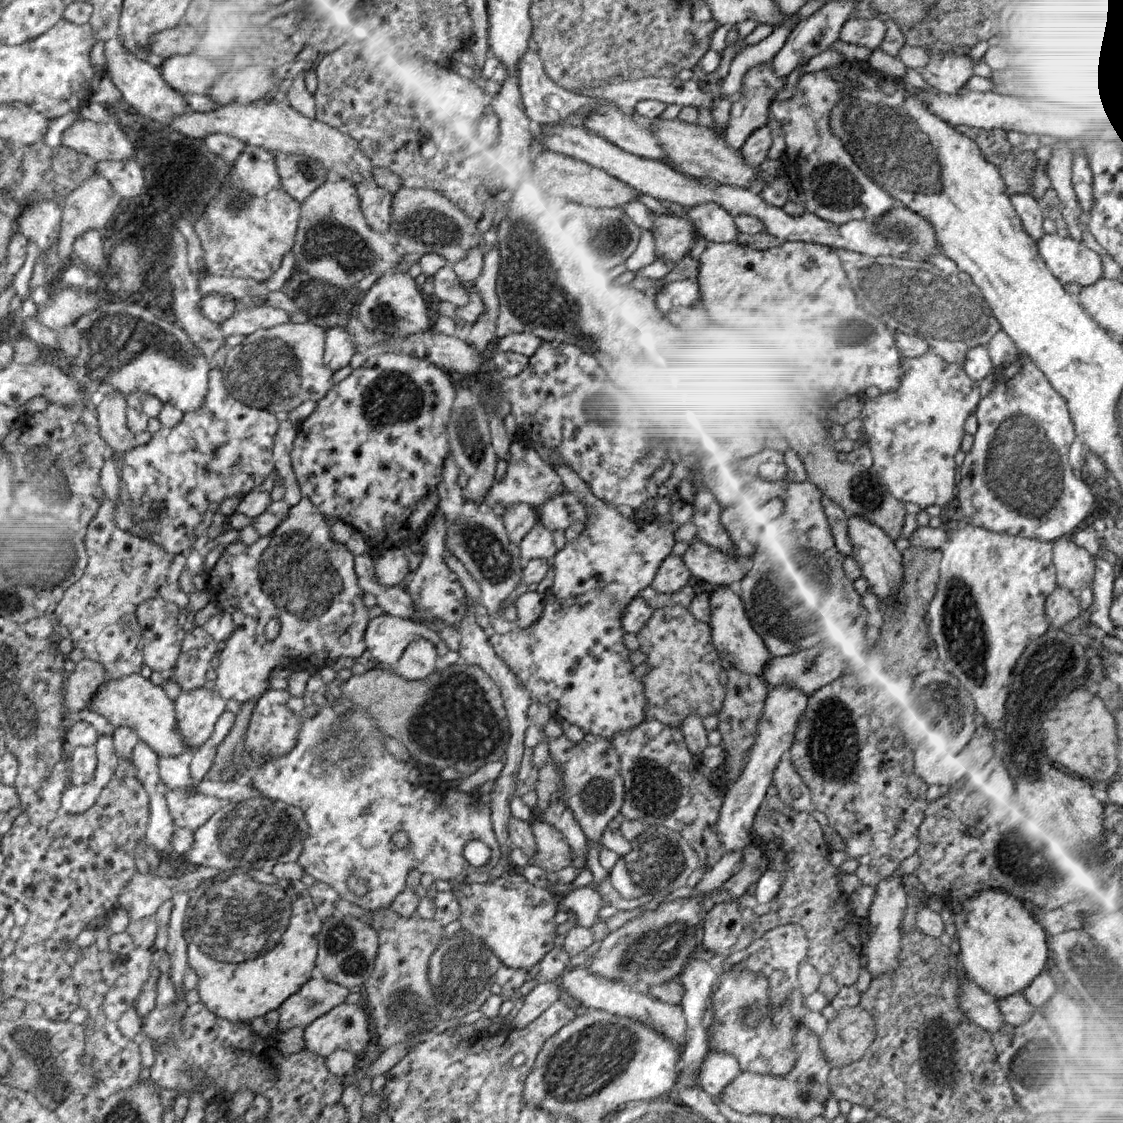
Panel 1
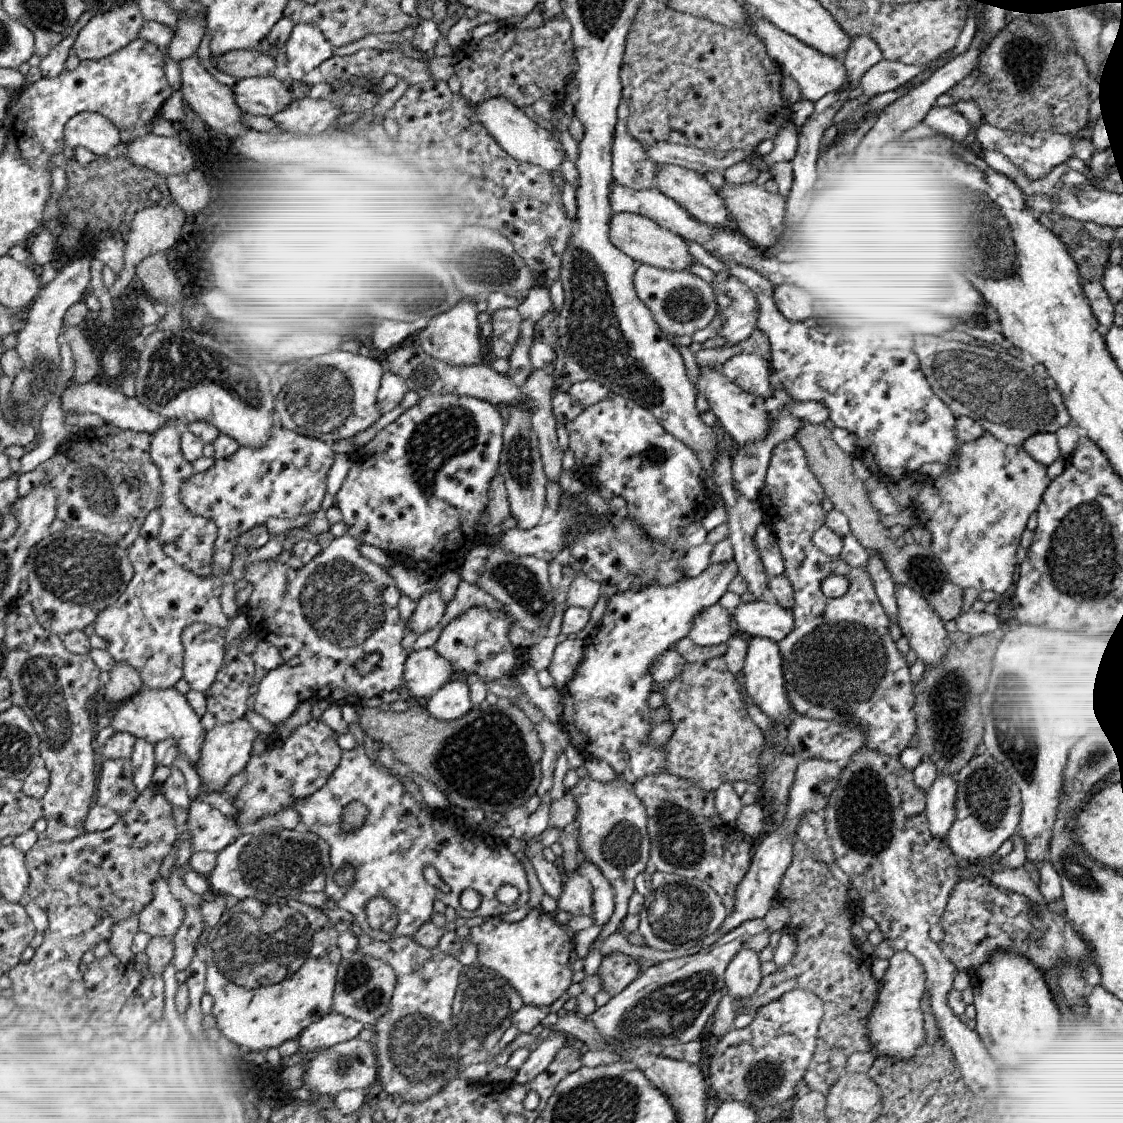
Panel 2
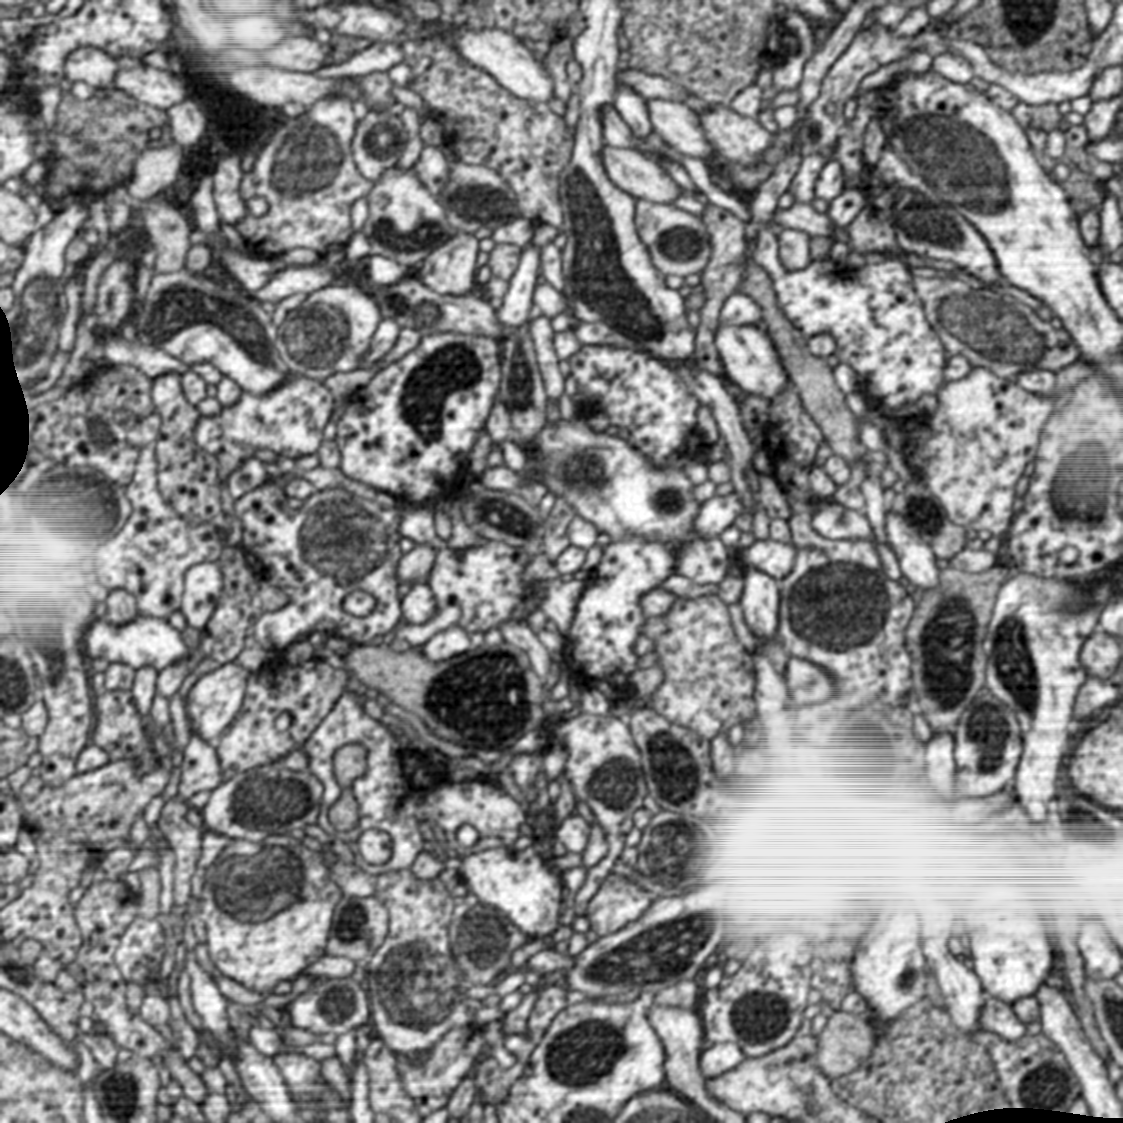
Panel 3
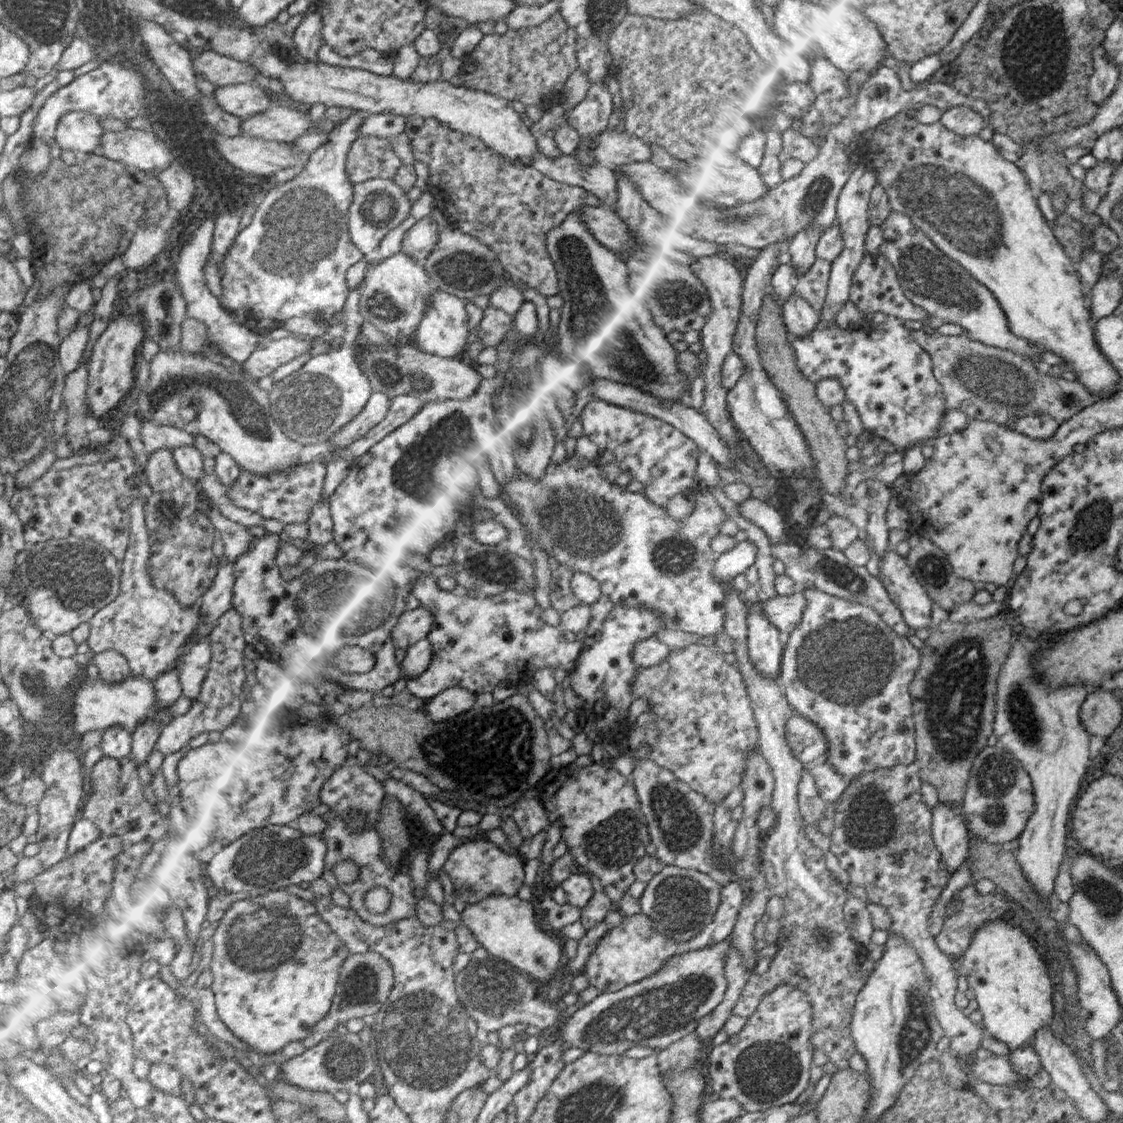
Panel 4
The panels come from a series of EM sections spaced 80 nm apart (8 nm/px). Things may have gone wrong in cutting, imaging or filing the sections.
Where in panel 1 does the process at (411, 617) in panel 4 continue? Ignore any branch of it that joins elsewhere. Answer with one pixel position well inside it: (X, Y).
(391, 566)

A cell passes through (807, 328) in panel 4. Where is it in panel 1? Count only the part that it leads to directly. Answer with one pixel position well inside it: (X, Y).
(712, 221)

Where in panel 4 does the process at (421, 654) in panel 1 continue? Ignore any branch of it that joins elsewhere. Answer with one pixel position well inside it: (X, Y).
(453, 703)

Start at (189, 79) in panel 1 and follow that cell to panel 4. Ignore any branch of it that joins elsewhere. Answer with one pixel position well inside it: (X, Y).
(247, 100)

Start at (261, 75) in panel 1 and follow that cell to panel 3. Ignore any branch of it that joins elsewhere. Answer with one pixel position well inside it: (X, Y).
(297, 54)

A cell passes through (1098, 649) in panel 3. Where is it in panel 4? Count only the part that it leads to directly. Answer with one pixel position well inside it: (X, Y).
(1101, 714)

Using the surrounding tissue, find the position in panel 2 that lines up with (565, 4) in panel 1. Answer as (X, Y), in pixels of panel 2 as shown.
(656, 69)

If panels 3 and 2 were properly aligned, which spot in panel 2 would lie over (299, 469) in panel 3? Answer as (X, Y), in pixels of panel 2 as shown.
(300, 532)

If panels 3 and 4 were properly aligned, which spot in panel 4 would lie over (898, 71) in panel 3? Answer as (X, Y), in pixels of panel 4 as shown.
(902, 125)

